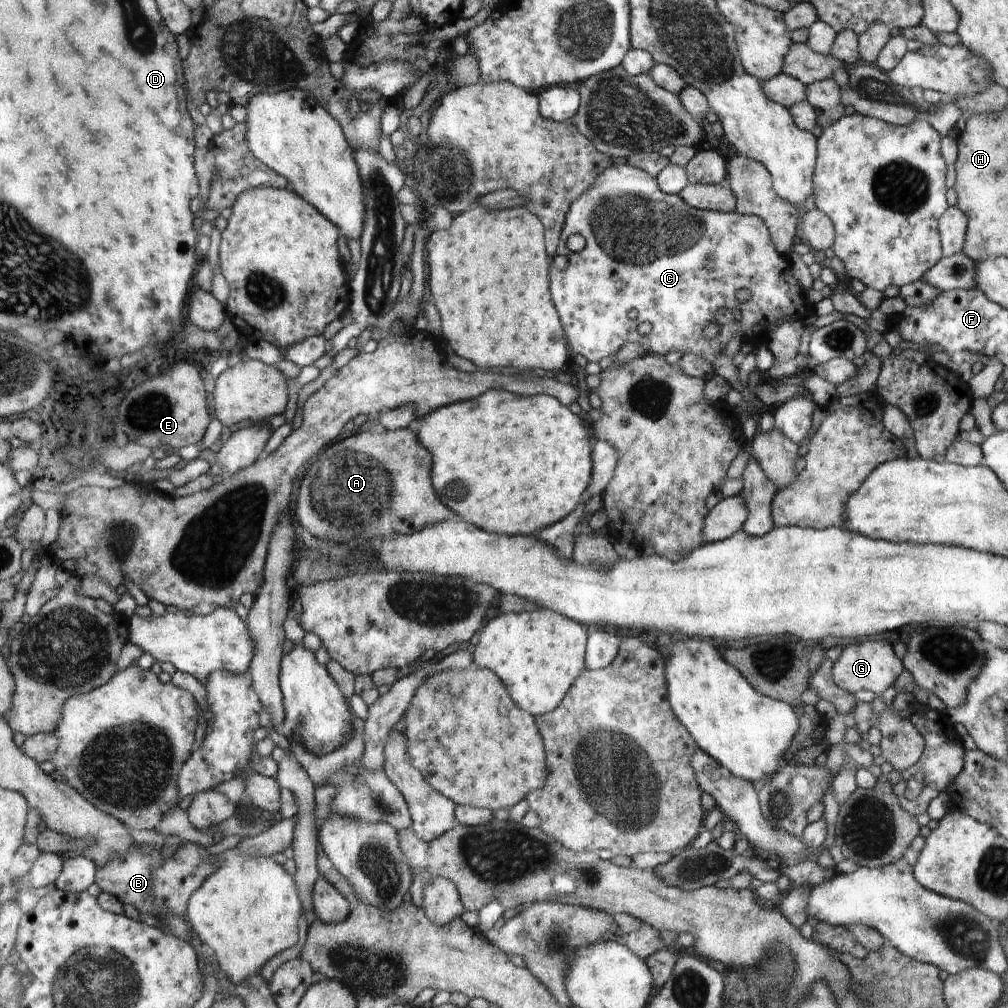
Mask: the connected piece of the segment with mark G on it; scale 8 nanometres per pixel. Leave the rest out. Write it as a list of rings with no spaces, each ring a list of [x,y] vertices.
[[[864,640],[860,644],[843,647],[836,662],[833,662],[833,679],[838,688],[856,693],[859,690],[870,690],[879,696],[888,688],[904,670],[903,662],[893,651],[893,644],[888,641]]]

